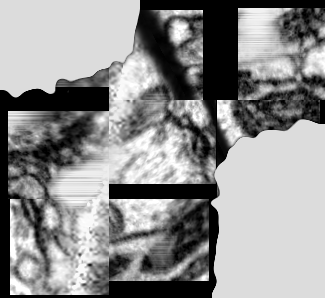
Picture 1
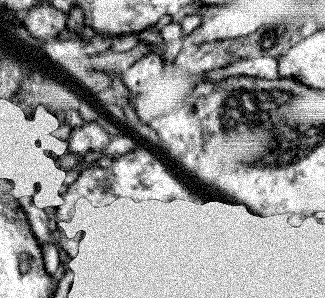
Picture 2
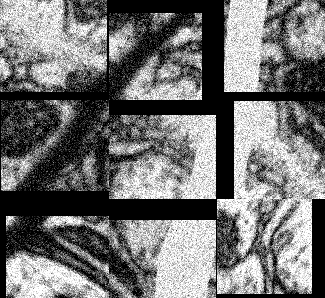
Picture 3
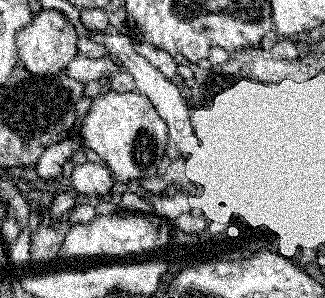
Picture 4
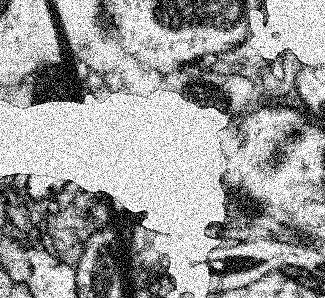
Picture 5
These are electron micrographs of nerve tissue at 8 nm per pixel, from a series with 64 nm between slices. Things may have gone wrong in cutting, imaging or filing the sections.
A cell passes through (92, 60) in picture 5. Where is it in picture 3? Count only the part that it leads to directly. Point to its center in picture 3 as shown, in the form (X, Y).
(270, 30)

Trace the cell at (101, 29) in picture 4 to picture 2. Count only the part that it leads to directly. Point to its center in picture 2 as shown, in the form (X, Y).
(44, 22)

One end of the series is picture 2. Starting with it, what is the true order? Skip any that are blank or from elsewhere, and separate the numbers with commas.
2, 1, 3, 4, 5

